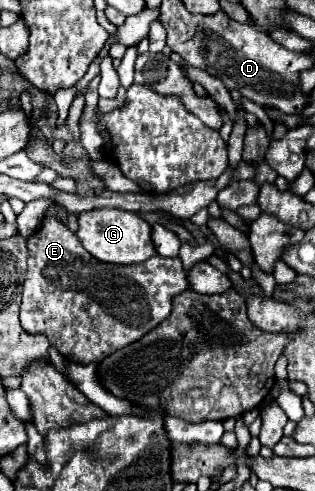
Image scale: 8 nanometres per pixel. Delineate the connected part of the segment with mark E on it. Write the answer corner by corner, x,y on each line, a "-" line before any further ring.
44,218
28,242
20,324
30,334
44,334
70,362
92,364
140,340
170,316
172,298
188,288
180,258
154,256
142,264
114,266
92,258
78,236
60,220

